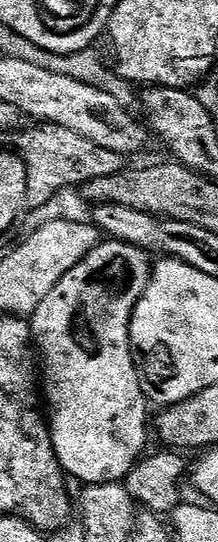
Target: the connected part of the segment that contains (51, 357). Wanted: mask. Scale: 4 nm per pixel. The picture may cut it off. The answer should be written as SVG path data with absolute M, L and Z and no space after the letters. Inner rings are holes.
M101 241L58 280L54 292L30 316L34 346L42 359L42 394L50 411L54 452L65 475L72 480L77 478L84 486L123 483L145 453L148 430L150 434L150 403L144 397L132 359L130 324L134 308L152 277L153 265L149 251L129 242Z

